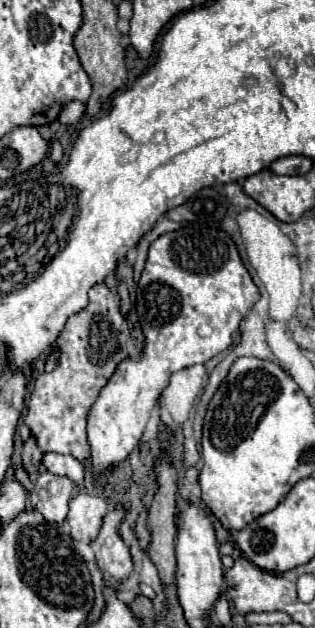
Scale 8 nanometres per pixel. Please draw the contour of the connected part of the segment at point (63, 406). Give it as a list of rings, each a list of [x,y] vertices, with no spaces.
[[[97,284],[89,290],[89,306],[67,320],[65,330],[57,338],[59,364],[53,372],[41,374],[35,380],[35,388],[29,398],[27,414],[23,422],[29,426],[39,450],[43,454],[67,454],[79,462],[91,458],[87,442],[87,414],[99,398],[99,390],[109,382],[119,362],[129,356],[127,350],[129,326],[123,318],[113,294],[105,284]]]

